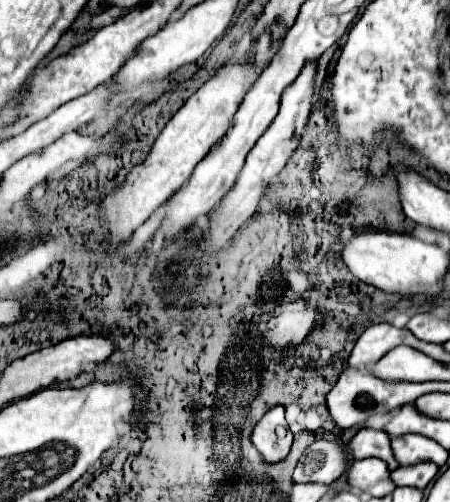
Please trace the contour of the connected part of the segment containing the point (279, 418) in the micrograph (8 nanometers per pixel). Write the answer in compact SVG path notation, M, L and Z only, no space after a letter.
M281 405L263 415L263 419L253 429L251 441L267 463L279 463L289 455L293 435L287 427L285 409Z

